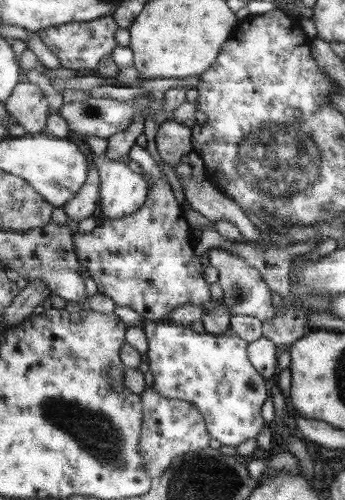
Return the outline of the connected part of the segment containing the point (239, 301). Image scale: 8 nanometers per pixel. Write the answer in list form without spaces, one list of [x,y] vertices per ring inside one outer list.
[[[211,248],[208,250],[209,265],[218,271],[218,283],[223,289],[223,305],[229,309],[231,315],[255,316],[261,321],[265,321],[275,316],[277,309],[273,306],[271,292],[265,280],[261,277],[257,268],[244,260],[240,255],[231,254],[229,250],[221,248]]]

